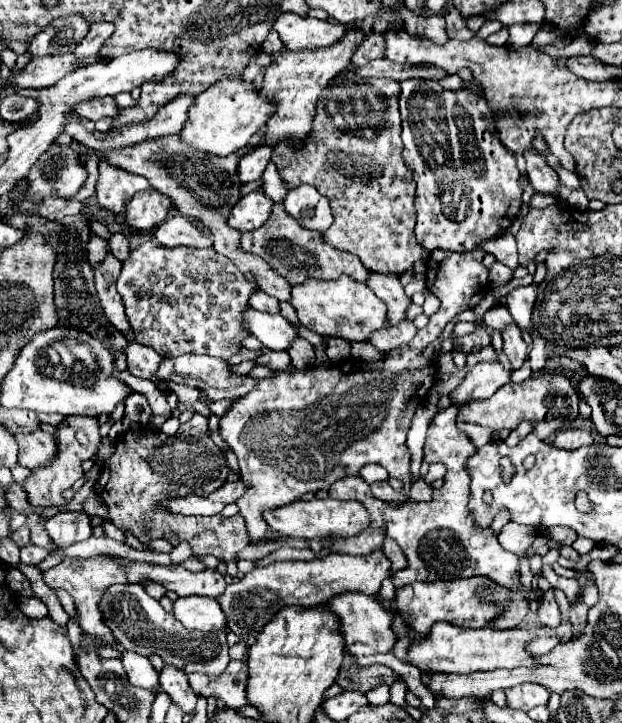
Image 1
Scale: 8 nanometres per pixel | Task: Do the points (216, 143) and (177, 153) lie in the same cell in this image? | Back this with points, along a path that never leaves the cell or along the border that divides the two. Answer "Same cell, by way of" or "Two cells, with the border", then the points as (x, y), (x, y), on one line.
Two cells, with the border (179, 135), (180, 141), (183, 144), (191, 145), (196, 149), (202, 150), (204, 153), (210, 153), (210, 155), (227, 157), (243, 149)

